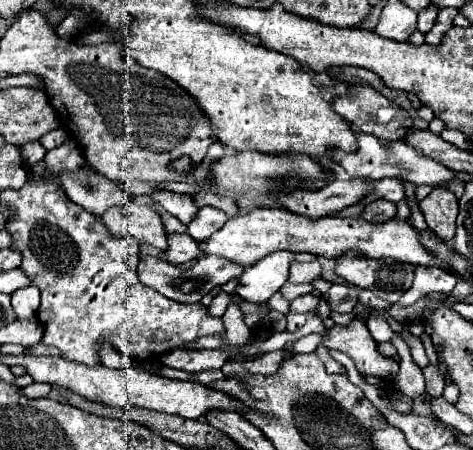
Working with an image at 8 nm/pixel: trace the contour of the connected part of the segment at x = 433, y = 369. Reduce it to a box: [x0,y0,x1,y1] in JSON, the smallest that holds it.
[423,365,445,397]

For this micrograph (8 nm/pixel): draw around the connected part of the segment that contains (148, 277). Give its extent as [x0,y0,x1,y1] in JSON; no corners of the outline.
[139,255,243,303]

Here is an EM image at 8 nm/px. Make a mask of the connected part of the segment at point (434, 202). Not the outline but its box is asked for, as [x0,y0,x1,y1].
[419,189,457,241]

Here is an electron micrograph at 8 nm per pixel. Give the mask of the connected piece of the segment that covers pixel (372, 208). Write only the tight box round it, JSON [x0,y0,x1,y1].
[361,201,397,223]

